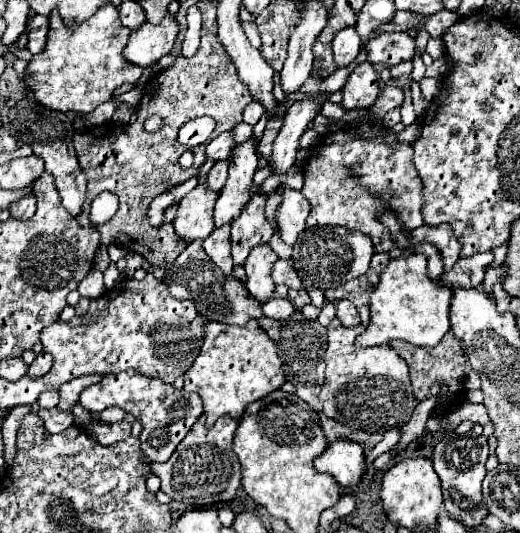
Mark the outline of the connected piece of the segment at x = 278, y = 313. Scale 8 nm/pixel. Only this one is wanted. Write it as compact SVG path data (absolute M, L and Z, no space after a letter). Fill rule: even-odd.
M270 298L268 302L264 302L262 310L264 310L264 316L274 320L288 320L296 312L296 308L288 298Z

